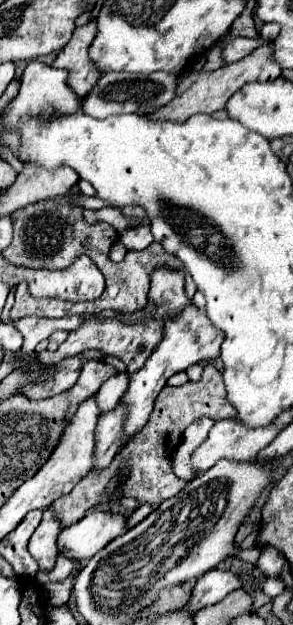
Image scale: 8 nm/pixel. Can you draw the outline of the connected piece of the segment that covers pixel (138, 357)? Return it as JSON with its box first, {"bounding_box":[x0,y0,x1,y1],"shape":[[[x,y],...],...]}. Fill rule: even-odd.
{"bounding_box":[38,314,164,374],"shape":[[[84,314],[82,324],[68,334],[68,338],[60,344],[60,348],[56,352],[48,352],[48,350],[40,352],[38,360],[42,366],[50,368],[52,364],[58,364],[60,360],[64,360],[68,356],[76,356],[84,350],[94,348],[104,354],[112,354],[112,356],[120,358],[128,366],[128,372],[132,374],[144,366],[144,362],[148,360],[148,356],[156,348],[158,340],[162,338],[162,332],[164,332],[164,326],[156,318],[146,318],[146,320],[140,320],[134,324],[124,324],[120,318],[100,318],[98,314]]]}

